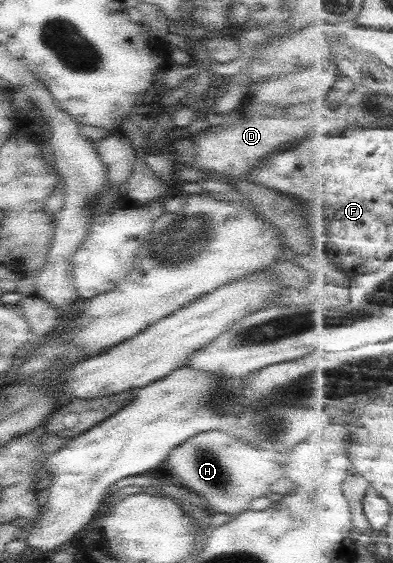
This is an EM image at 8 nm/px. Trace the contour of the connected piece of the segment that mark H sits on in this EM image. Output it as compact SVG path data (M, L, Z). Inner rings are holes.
M220 430L196 434L176 446L166 457L168 470L180 478L184 488L204 494L202 502L208 502L212 510L236 516L248 508L248 502L268 494L270 484L282 478L282 464L264 456L255 446L240 442Z

